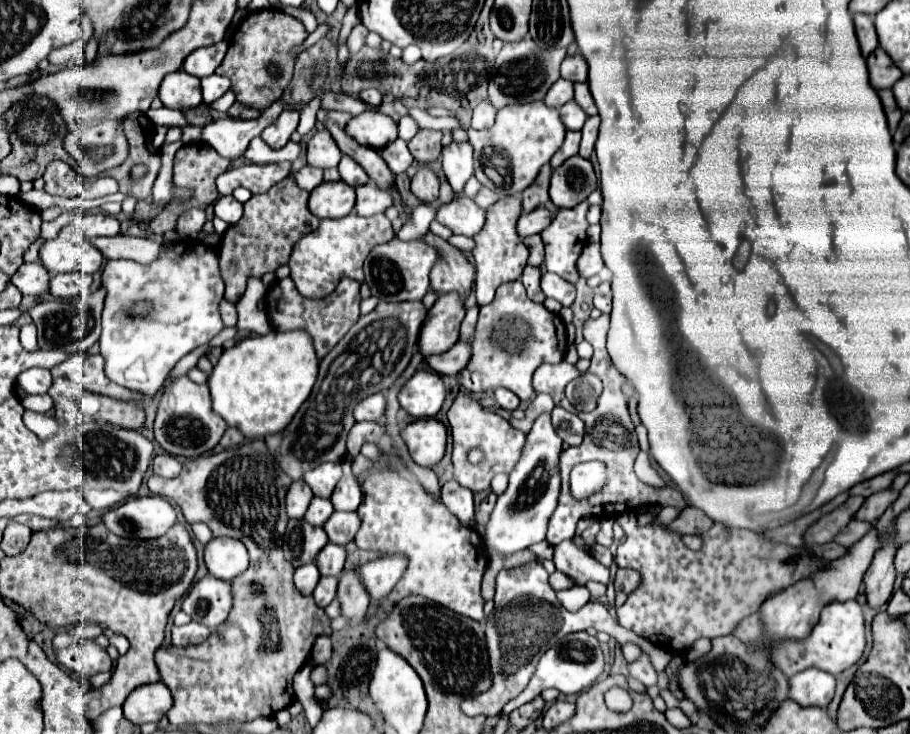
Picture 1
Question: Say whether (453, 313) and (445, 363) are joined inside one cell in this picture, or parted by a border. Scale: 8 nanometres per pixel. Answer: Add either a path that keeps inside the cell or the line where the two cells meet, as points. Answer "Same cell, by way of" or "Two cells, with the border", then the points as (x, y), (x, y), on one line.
Two cells, with the border (426, 358), (431, 355), (438, 355), (444, 353), (445, 351), (448, 351), (459, 340), (460, 326), (462, 320), (465, 318), (466, 310)

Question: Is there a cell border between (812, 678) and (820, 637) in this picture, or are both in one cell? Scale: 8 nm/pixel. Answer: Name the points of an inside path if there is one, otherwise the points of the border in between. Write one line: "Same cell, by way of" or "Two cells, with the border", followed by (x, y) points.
Two cells, with the border (789, 678), (810, 668), (821, 669), (821, 671), (829, 672), (838, 678)

